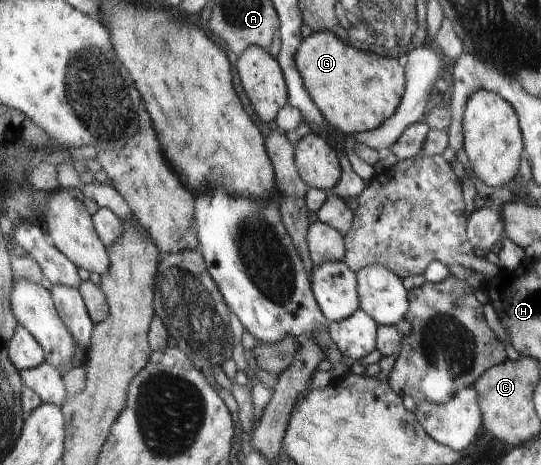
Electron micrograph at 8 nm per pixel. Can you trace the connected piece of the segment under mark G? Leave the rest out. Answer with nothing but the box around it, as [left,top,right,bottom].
[296,31,406,133]

